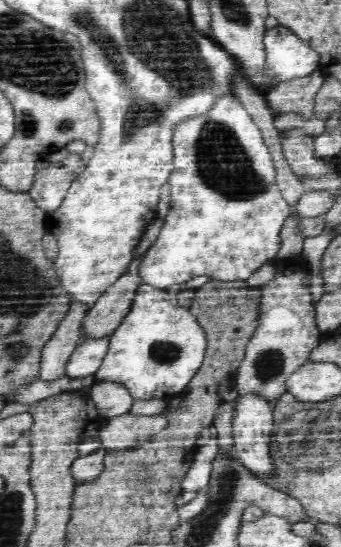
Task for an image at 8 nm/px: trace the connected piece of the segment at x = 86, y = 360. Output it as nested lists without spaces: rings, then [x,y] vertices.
[[[110,335],[97,339],[81,339],[65,366],[65,375],[82,378],[94,375],[110,346]]]

